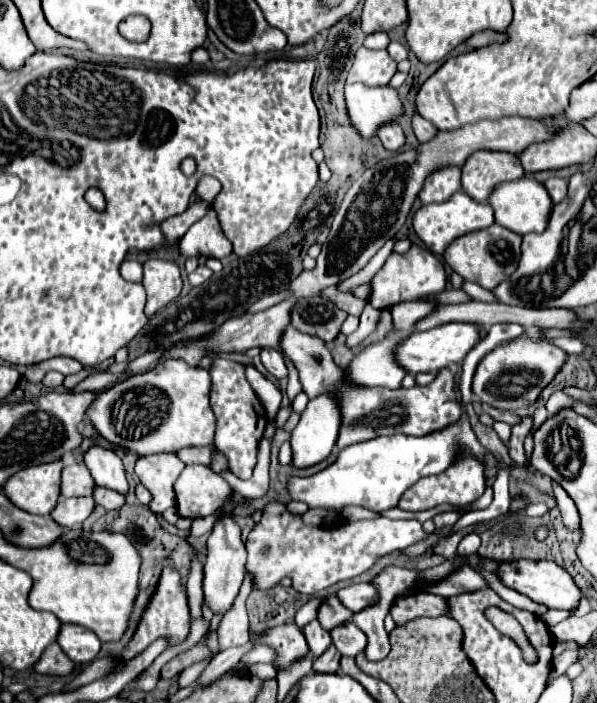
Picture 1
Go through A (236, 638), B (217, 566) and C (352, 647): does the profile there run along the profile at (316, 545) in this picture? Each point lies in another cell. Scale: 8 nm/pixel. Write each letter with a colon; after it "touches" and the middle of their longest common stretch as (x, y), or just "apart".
A: touches (252, 579)
B: touches (246, 558)
C: apart

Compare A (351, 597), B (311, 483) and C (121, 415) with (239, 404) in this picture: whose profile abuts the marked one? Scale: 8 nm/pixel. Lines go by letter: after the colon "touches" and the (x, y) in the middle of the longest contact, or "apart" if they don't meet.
A: apart
B: apart
C: touches (211, 406)

